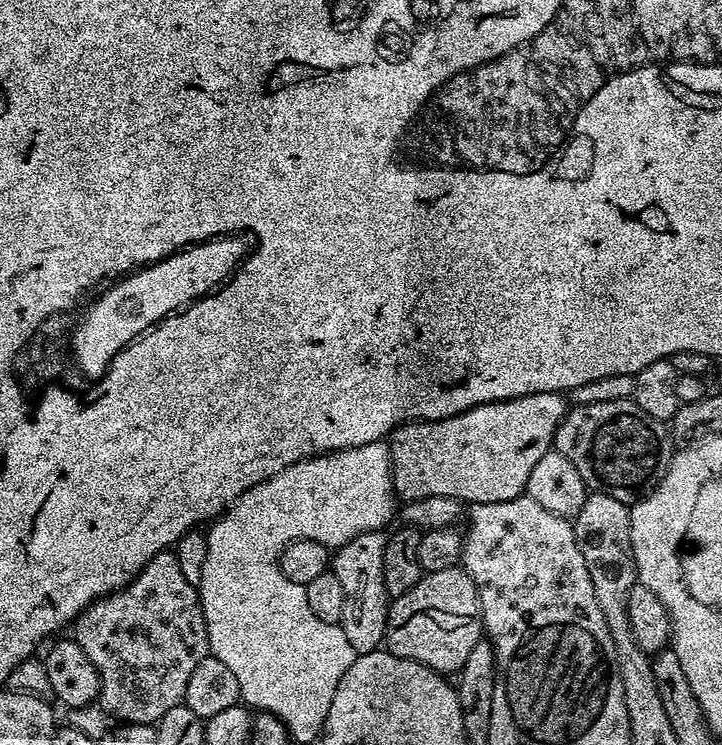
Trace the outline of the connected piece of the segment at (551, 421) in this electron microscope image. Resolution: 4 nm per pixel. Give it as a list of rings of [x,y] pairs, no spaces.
[[[559,392],[526,394],[513,400],[499,400],[474,406],[457,416],[441,420],[413,420],[392,431],[392,485],[401,501],[445,496],[465,505],[486,502],[506,502],[525,495],[527,479],[542,456],[550,451],[556,438],[556,428],[568,413],[570,404]]]

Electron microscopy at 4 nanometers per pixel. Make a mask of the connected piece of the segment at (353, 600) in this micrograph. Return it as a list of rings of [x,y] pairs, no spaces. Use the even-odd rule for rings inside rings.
[[[383,531],[360,532],[350,542],[335,549],[330,570],[342,582],[346,593],[346,606],[342,606],[339,626],[346,634],[350,646],[358,654],[377,651],[385,643],[384,631],[388,625],[390,597],[384,585],[384,551],[388,536]]]

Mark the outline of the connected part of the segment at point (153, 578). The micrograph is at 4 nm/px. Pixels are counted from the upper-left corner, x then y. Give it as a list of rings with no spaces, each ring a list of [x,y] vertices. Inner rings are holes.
[[[175,551],[154,554],[150,562],[135,576],[125,588],[102,596],[85,608],[74,621],[74,639],[82,646],[82,654],[94,662],[100,679],[99,707],[104,707],[121,725],[160,723],[160,719],[184,703],[186,682],[194,674],[194,666],[202,662],[210,653],[206,618],[202,614],[200,593],[197,585],[186,582]]]

